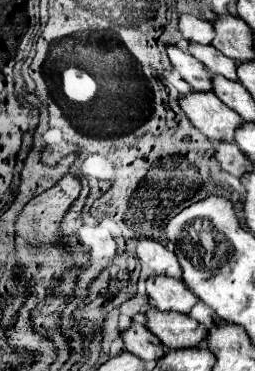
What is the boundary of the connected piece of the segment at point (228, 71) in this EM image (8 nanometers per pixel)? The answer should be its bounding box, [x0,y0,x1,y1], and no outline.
[191,44,237,82]

